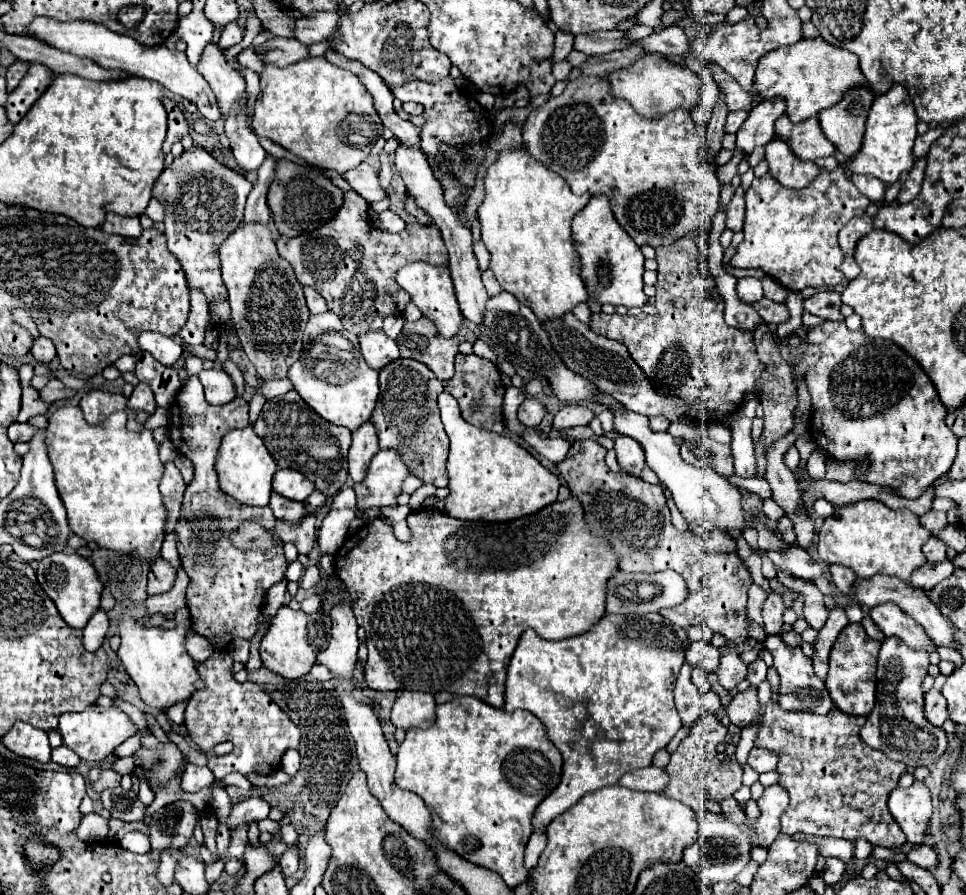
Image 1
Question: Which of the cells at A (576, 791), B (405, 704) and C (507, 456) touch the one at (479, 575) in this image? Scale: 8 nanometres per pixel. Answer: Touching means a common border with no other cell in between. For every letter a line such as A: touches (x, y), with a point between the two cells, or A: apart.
A: touches (543, 639)
B: touches (417, 690)
C: touches (497, 521)

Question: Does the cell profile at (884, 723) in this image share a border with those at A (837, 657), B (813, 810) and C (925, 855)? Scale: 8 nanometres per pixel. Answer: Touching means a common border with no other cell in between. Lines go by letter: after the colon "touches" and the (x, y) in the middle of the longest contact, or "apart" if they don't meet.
A: touches (876, 680)
B: touches (878, 749)
C: apart

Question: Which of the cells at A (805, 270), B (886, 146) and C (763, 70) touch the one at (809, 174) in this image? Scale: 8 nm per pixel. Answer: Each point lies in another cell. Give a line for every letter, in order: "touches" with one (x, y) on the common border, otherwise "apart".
A: touches (792, 188)
B: apart
C: apart

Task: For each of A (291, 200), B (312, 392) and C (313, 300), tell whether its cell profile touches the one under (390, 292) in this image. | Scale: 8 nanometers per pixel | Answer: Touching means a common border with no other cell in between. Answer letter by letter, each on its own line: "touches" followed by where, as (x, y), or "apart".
A: touches (318, 227)
B: touches (343, 325)
C: touches (318, 293)

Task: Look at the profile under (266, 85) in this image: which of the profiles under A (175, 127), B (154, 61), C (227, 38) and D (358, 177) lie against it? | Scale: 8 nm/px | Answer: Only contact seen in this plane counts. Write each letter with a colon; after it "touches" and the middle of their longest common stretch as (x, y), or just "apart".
A: apart
B: apart
C: apart
D: touches (353, 168)

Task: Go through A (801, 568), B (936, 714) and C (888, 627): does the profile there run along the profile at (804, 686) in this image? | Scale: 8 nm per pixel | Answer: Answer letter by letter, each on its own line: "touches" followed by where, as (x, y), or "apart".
A: apart
B: apart
C: apart

